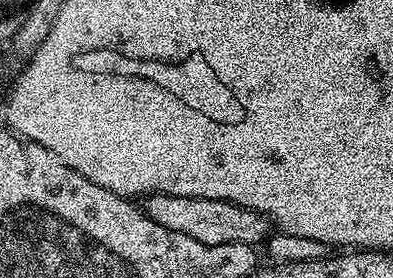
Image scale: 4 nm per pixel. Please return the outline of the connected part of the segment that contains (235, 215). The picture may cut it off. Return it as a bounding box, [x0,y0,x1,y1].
[142,194,270,248]

